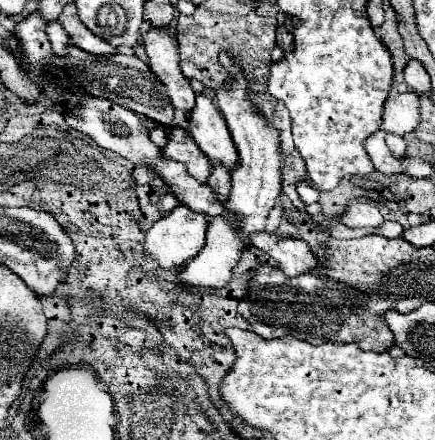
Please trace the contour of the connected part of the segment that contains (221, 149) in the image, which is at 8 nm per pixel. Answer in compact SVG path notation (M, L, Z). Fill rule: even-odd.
M204 93L196 95L196 103L188 115L188 131L210 161L220 161L228 169L234 167L236 147L212 97Z

